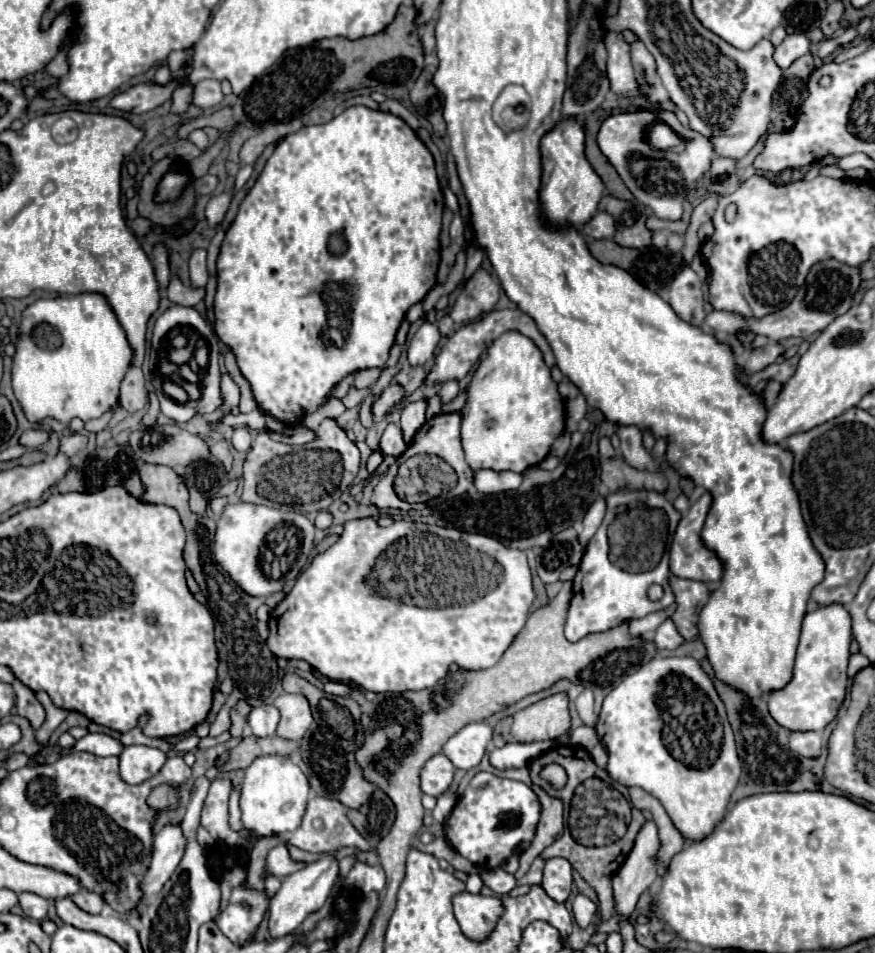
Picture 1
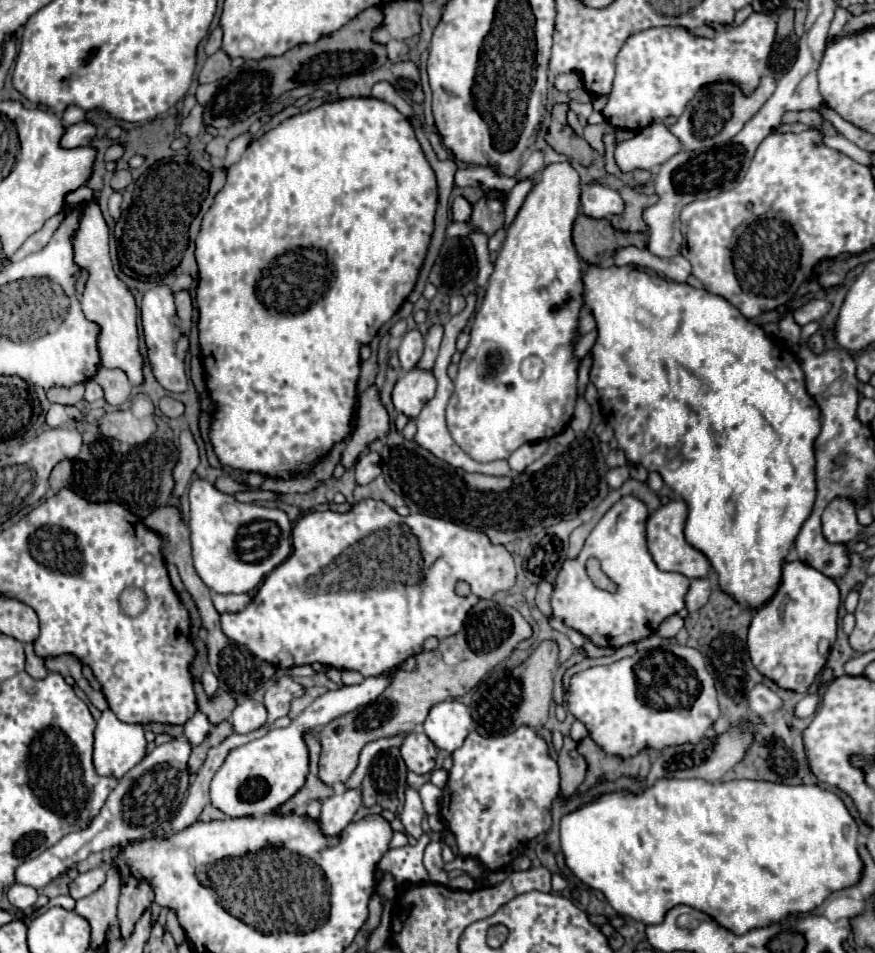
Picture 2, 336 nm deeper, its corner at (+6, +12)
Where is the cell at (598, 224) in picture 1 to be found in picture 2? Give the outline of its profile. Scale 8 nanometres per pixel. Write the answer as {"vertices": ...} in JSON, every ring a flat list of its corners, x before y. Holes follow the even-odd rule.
{"vertices":[[590,185,582,189,582,213,596,219,608,219,612,215,620,215,624,211,622,197,618,191,602,187,602,185]]}

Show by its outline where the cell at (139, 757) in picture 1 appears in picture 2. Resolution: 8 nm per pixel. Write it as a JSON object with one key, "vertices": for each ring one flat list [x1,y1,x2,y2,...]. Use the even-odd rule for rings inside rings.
{"vertices":[[110,709,102,711,94,731,94,765,100,775,122,777,146,755,142,725,120,721]]}

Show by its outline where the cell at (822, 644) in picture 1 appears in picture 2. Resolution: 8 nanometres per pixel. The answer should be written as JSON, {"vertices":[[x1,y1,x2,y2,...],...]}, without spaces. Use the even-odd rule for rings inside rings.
{"vertices":[[802,561,784,563,778,593,754,613,750,623,748,651,752,665,780,689,808,693,836,641,838,607,840,591,830,577]]}

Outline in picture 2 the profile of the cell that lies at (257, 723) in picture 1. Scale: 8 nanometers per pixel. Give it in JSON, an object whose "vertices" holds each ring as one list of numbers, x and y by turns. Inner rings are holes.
{"vertices":[[244,699,236,705,232,717,230,717,236,733,248,733,266,723,266,709,264,703,254,699]]}

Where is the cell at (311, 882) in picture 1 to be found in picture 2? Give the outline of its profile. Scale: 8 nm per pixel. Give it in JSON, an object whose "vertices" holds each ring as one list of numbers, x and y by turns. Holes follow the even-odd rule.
{"vertices":[[348,789,344,793,336,793,322,803,322,813,318,817,320,831,326,837,336,837,336,833,342,833,342,829,352,821,358,807,362,803,360,791]]}

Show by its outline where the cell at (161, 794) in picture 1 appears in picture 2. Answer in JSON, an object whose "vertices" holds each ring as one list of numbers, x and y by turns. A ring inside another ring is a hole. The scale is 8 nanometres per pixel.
{"vertices":[[174,739,158,745,152,753,148,753,134,769,130,769,118,783,118,787,110,793,108,801,100,809,100,815,92,819,90,827,84,831,68,833,56,845,46,849,40,857,24,861,16,869,16,883,30,887,44,887,56,877,60,877,68,867,86,859,90,853,106,851,118,847,120,843,138,841,154,835,154,831,168,821,168,805,170,813,174,801,184,801,190,785,188,759,190,759,190,743,186,739]]}

